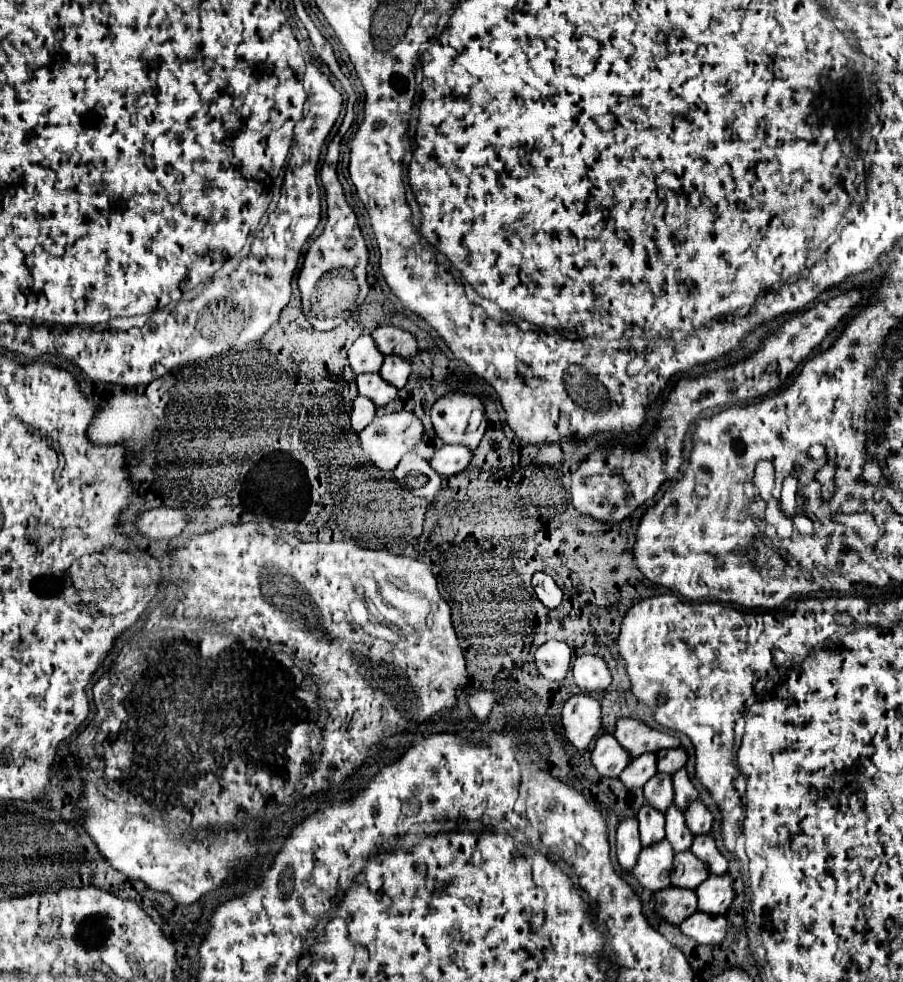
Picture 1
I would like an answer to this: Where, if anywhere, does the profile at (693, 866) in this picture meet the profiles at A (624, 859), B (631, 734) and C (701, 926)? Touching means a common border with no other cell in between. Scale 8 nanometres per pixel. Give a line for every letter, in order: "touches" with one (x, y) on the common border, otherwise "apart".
A: apart
B: apart
C: apart

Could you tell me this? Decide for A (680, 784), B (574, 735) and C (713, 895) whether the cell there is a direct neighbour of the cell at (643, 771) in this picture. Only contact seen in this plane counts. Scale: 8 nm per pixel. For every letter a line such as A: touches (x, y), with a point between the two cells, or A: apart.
A: apart
B: apart
C: apart

